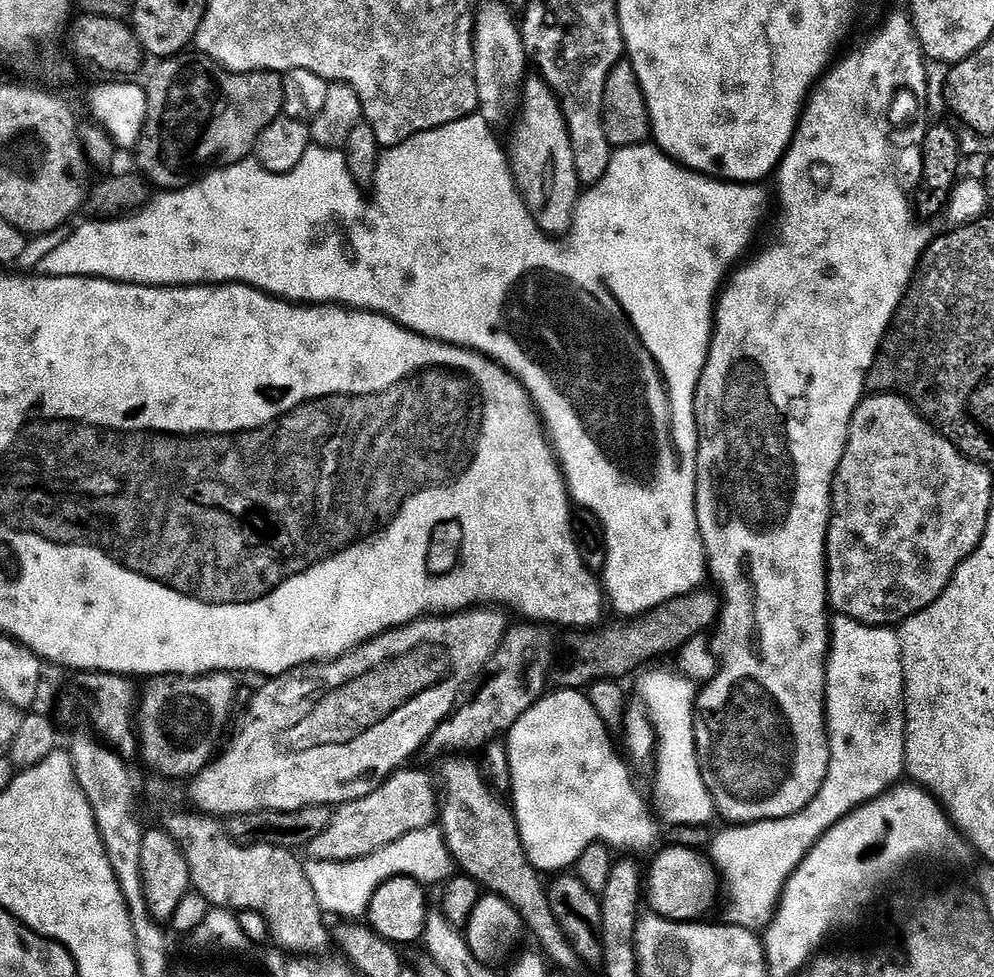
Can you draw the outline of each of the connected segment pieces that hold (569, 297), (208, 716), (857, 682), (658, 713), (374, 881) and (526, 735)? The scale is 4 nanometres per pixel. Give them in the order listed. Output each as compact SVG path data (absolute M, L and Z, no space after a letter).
M473 114L473 115L471 115L471 116L467 116L467 117L466 117L466 118L462 118L462 119L461 119L461 120L459 120L459 121L458 121L458 122L450 122L450 123L449 123L449 124L447 124L447 125L446 125L446 126L442 126L442 127L441 127L441 128L431 128L431 129L430 129L430 130L426 130L426 131L425 131L425 132L418 132L418 133L416 133L416 135L414 135L414 136L412 136L412 137L410 137L410 138L409 138L409 140L407 140L407 141L406 141L406 142L402 142L402 143L401 143L401 144L399 144L399 145L398 145L398 146L394 146L394 147L393 147L393 148L389 148L389 149L387 149L387 150L384 150L384 151L381 151L381 153L380 153L380 160L379 160L379 161L378 161L378 168L377 168L377 170L376 170L376 177L374 177L374 178L373 178L373 179L372 179L372 182L371 182L371 185L370 185L370 191L372 191L372 201L368 201L368 200L364 200L364 196L363 196L363 194L362 194L362 193L360 193L360 192L363 192L363 191L362 191L362 188L361 188L361 185L359 185L359 184L357 184L357 182L356 182L356 179L355 179L355 178L354 178L354 177L353 177L353 176L352 176L352 175L351 175L351 174L350 174L350 170L349 170L349 169L348 169L348 163L347 163L347 162L346 162L346 158L345 158L345 157L344 157L344 154L343 154L343 151L340 151L340 150L337 150L337 149L334 149L334 148L318 148L318 147L315 147L315 146L313 146L313 147L311 147L311 148L308 148L308 149L307 149L307 150L306 150L306 154L302 154L302 162L298 162L298 166L294 166L294 170L290 170L290 171L289 171L289 172L287 172L287 173L286 173L286 174L270 174L270 173L269 173L269 172L268 172L268 171L266 171L266 170L265 170L265 169L264 169L264 167L263 167L263 166L261 166L261 164L259 164L259 162L258 162L258 161L256 161L256 160L255 160L255 159L254 159L254 158L249 158L249 159L247 159L247 160L243 160L243 161L242 161L242 162L238 162L238 163L237 163L237 164L231 164L231 165L230 165L230 166L229 166L229 167L228 167L228 168L217 168L217 169L216 169L216 171L214 171L214 172L210 172L210 173L208 173L208 175L207 175L207 176L202 176L202 177L200 177L200 179L199 179L199 180L197 180L197 181L196 181L196 183L195 183L195 184L188 184L188 185L186 185L186 187L184 187L184 188L178 188L178 189L175 189L175 190L168 190L168 191L165 191L165 192L164 192L164 193L163 193L163 194L160 194L160 197L158 197L158 198L157 198L157 196L156 196L156 197L155 197L155 198L152 198L152 199L150 199L150 200L149 200L149 201L148 201L148 203L147 203L147 204L145 204L145 205L144 205L144 207L143 207L143 208L142 208L142 209L141 209L141 210L139 210L139 211L138 211L138 212L136 212L136 213L134 213L134 214L132 214L132 215L129 215L129 216L127 216L127 217L123 217L123 218L119 218L119 219L114 219L114 220L103 220L103 221L95 221L95 220L90 220L90 221L87 221L87 222L85 222L85 223L86 223L86 224L84 224L84 225L82 225L82 226L81 226L81 227L80 227L80 228L78 228L78 227L77 227L77 228L76 228L76 229L75 229L75 230L74 230L74 231L73 231L73 233L72 233L72 235L71 235L71 236L70 236L70 238L68 238L68 241L66 241L66 242L65 242L65 243L64 243L64 244L63 244L63 245L61 245L61 246L60 246L60 247L58 247L58 248L57 248L57 249L55 249L55 251L53 251L53 252L52 252L52 253L51 253L51 254L49 254L49 255L48 255L48 256L47 256L47 257L45 257L45 258L44 258L44 259L42 259L42 261L41 261L41 262L40 262L40 264L39 264L39 266L38 266L38 268L37 268L37 269L36 269L36 272L37 272L37 275L39 275L39 276L52 276L52 277L70 277L70 276L94 276L94 277L95 277L95 278L96 278L96 279L105 279L105 280L114 280L114 281L118 281L118 282L120 282L120 283L135 283L135 284L140 284L140 285L146 285L146 286L148 286L148 287L149 287L149 288L186 288L186 287L188 287L188 285L190 285L190 284L245 284L245 285L246 285L246 286L250 286L250 287L251 287L251 288L256 288L256 289L257 289L257 290L258 290L258 291L260 291L260 292L266 292L266 293L268 293L268 295L270 295L270 296L275 296L275 297L276 297L276 299L278 299L278 300L291 300L291 301L292 301L292 303L293 303L293 304L335 304L335 305L337 305L337 306L339 306L339 307L342 307L342 308L355 308L355 309L357 309L357 310L359 310L359 311L361 311L361 312L377 312L377 313L378 313L378 314L379 314L379 315L380 315L380 316L389 316L389 317L390 317L390 319L392 319L392 320L393 320L393 321L394 321L394 322L398 322L398 323L399 323L399 324L400 324L400 325L402 325L402 327L403 327L403 328L408 328L408 329L409 329L409 330L411 330L411 332L417 332L417 334L418 334L418 335L420 335L420 336L425 336L425 337L426 337L426 338L430 338L430 339L431 339L431 340L440 340L440 341L442 341L442 342L443 342L443 343L444 343L444 344L453 344L453 345L454 345L454 346L458 346L458 347L459 347L459 348L468 348L468 349L469 349L469 350L470 350L470 351L472 351L472 352L480 352L480 353L482 353L482 354L483 354L483 355L484 355L484 356L487 356L487 357L488 357L488 359L489 359L489 360L493 360L493 361L494 361L494 362L495 362L495 364L498 364L498 365L500 365L500 367L501 367L501 368L504 368L504 369L506 369L506 371L508 371L508 373L510 373L510 375L511 375L511 376L515 376L515 377L516 377L516 379L517 379L517 380L519 380L519 382L520 382L520 384L521 384L521 385L522 385L522 387L523 387L523 388L525 388L525 390L527 390L527 391L528 391L528 397L529 397L529 398L530 398L530 399L531 399L531 400L532 400L532 403L533 403L533 405L534 405L534 407L535 407L535 409L536 409L536 411L537 411L537 412L539 412L539 413L540 413L540 418L541 418L541 421L542 421L542 423L543 423L543 425L544 425L544 427L545 427L545 429L546 429L546 435L547 435L547 437L548 437L548 439L549 439L549 441L550 441L550 443L551 443L551 445L552 445L552 450L553 450L553 452L555 452L555 453L556 453L556 461L558 461L558 463L560 463L560 471L561 471L561 472L563 472L563 473L564 473L564 481L566 481L566 482L567 482L567 483L568 483L568 495L569 495L569 497L570 497L570 500L571 500L571 503L572 503L572 504L573 504L573 505L576 505L576 506L579 506L579 504L581 504L581 506L582 506L582 507L584 507L584 508L585 508L585 510L586 510L586 511L588 511L588 512L593 512L593 514L594 514L594 515L596 515L596 516L597 516L597 518L598 518L598 519L600 519L600 524L601 524L601 526L602 526L602 527L604 527L604 548L605 548L605 552L604 552L604 576L603 576L603 572L602 572L602 587L603 587L603 589L604 589L604 591L605 591L605 593L606 593L606 600L607 600L607 603L608 603L608 604L609 604L609 605L610 605L610 608L611 608L611 611L612 611L612 608L613 608L613 610L614 610L614 611L616 611L616 612L617 612L617 614L618 614L618 615L620 615L620 616L624 616L624 617L620 617L620 618L635 618L635 617L638 617L638 616L643 616L643 615L644 615L644 613L645 613L645 612L648 612L648 611L650 611L650 609L651 609L651 608L657 608L657 607L658 607L658 606L662 606L662 605L663 605L663 604L664 604L664 603L666 603L666 602L667 602L667 601L668 601L668 600L673 600L673 599L674 599L674 598L678 598L678 597L679 597L679 596L685 596L685 594L686 594L686 593L687 593L687 592L695 592L695 591L697 591L697 589L699 589L699 588L700 588L700 587L701 587L701 584L700 584L700 572L701 572L701 576L702 576L702 569L703 569L703 568L704 568L704 567L705 567L705 564L706 564L706 561L705 561L705 559L704 559L704 543L703 543L703 542L702 542L702 534L701 534L701 533L700 533L700 531L699 531L699 530L698 530L698 514L697 514L697 513L696 513L696 455L697 455L697 454L698 454L698 434L697 434L697 433L696 433L696 387L697 387L697 386L698 386L698 382L699 382L699 381L700 381L700 377L699 377L699 375L696 375L696 374L694 374L694 368L693 368L693 372L692 372L692 295L694 295L694 294L695 294L695 292L696 292L696 288L695 288L695 284L696 284L696 280L700 280L700 279L704 279L704 280L712 280L712 279L714 279L714 278L715 278L715 276L716 276L716 275L718 275L718 274L719 274L719 272L720 272L720 271L724 271L724 274L728 274L728 273L731 273L731 272L732 272L732 271L733 271L733 269L735 269L735 268L736 268L736 267L737 267L737 265L739 265L739 264L740 264L740 263L741 263L741 261L743 261L743 260L744 260L744 259L745 259L745 256L744 256L744 251L746 251L746 250L747 250L747 248L748 248L748 247L750 247L750 246L751 246L751 244L752 244L752 239L754 239L754 238L755 238L755 236L756 236L756 231L758 231L758 230L759 230L759 228L760 228L760 223L762 223L762 222L763 222L763 220L764 220L764 211L766 211L766 210L767 210L767 208L768 208L768 200L769 200L769 204L770 204L770 196L769 196L769 193L768 193L768 196L767 196L767 194L766 194L766 193L764 193L764 192L763 192L763 190L762 190L762 189L760 189L760 188L763 188L763 187L761 187L761 185L760 185L760 184L759 184L759 183L754 183L754 184L738 184L738 183L735 183L735 182L729 182L729 181L727 181L727 180L717 180L717 179L715 179L715 178L713 178L713 177L711 177L711 176L704 176L704 175L703 175L703 174L702 174L702 173L701 173L701 172L691 172L691 171L690 171L690 169L689 169L689 168L686 168L686 167L684 167L684 165L682 165L682 164L678 164L678 163L676 163L676 161L675 161L675 160L672 160L672 159L671 159L671 158L669 158L669 156L666 156L666 155L664 155L664 153L663 153L663 152L661 152L661 151L660 151L660 149L659 149L659 148L657 148L657 147L655 147L655 146L653 146L653 145L652 145L652 144L651 144L651 143L648 143L648 142L645 142L645 143L642 143L642 144L639 144L639 145L638 145L638 146L630 146L630 147L629 147L629 148L617 148L617 149L615 149L615 151L613 151L613 154L612 154L612 157L611 157L611 158L610 158L610 166L606 166L606 174L602 174L602 178L601 178L601 179L600 179L600 181L598 181L598 182L597 182L597 184L593 184L593 185L591 185L591 187L589 187L589 188L588 188L588 189L587 189L587 191L585 191L585 192L584 192L584 193L583 193L583 195L581 195L581 197L580 197L580 200L579 200L579 201L578 201L578 203L577 203L577 204L576 204L576 213L575 213L575 214L574 214L574 218L573 218L573 219L572 219L572 229L571 229L571 230L570 230L570 231L569 231L569 232L567 232L567 233L566 233L566 239L565 239L565 240L564 240L564 241L563 241L563 242L561 242L561 241L560 241L560 240L559 240L559 239L556 239L556 238L553 238L553 237L551 237L551 236L548 236L548 235L546 235L546 234L545 234L545 233L544 233L544 231L543 231L543 230L542 230L542 229L540 229L540 227L538 227L538 226L537 226L537 225L536 225L536 223L534 223L534 221L532 221L532 218L531 218L531 216L529 216L529 215L528 215L528 211L527 211L527 210L526 210L526 206L525 206L525 205L524 205L524 199L522 199L522 197L521 197L521 196L520 196L520 192L519 192L519 191L518 191L518 189L516 189L516 182L515 182L515 180L513 180L513 179L512 179L512 170L511 170L511 167L510 167L510 165L509 165L509 162L508 162L508 158L507 158L507 155L505 155L505 153L504 153L504 152L503 152L503 151L502 151L502 148L501 148L501 152L500 152L500 144L499 144L499 142L498 142L498 141L496 141L496 136L495 136L495 134L494 134L494 133L492 133L492 132L495 132L495 131L494 131L494 128L493 128L493 125L490 125L490 124L487 124L487 123L486 123L486 122L485 122L485 120L484 120L484 117L483 117L483 116L481 116L481 115L479 115L479 114Z
M210 672L203 676L161 676L149 679L148 689L145 692L143 689L138 700L140 741L138 756L141 761L144 759L145 766L153 768L160 776L187 781L212 763L221 747L220 735L228 724L228 715L231 714L232 703L236 700L236 680L237 677L231 672Z
M839 614L833 615L830 620L830 647L828 649L828 669L826 670L826 690L824 691L824 710L826 713L826 719L828 722L828 745L830 746L830 770L828 771L828 777L826 778L826 782L822 782L822 790L818 790L818 794L812 801L809 802L798 814L794 814L793 816L787 816L786 818L782 818L781 820L760 820L756 824L738 824L735 826L725 827L725 832L720 832L716 837L712 840L712 852L710 851L710 859L713 864L716 865L717 872L720 873L720 879L722 881L723 887L726 889L726 898L728 894L728 916L726 916L727 923L736 924L740 928L748 928L752 932L759 933L761 930L767 928L768 923L772 921L772 916L776 912L776 906L780 903L780 895L784 892L784 888L788 885L789 878L794 874L794 870L804 861L804 856L813 846L817 844L818 841L824 837L828 833L831 828L834 827L836 823L841 820L844 816L849 816L853 810L860 807L860 805L864 804L868 800L872 800L875 796L881 796L884 792L888 791L889 788L893 787L905 775L906 769L904 767L904 671L902 670L902 650L900 649L900 637L897 635L895 631L891 627L888 626L873 626L870 624L860 624L857 620L851 620L849 616L842 616Z
M679 671L648 672L640 680L640 700L652 720L658 747L654 757L656 792L664 801L660 808L672 824L708 824L717 819L716 804L706 790L696 757L696 698L698 688Z
M433 826L414 830L414 834L406 834L406 838L398 838L398 842L390 842L390 846L382 846L382 850L357 860L312 860L306 871L310 878L310 886L314 886L314 898L318 898L321 910L329 917L340 916L336 918L356 922L367 917L374 894L386 881L399 876L411 876L425 886L440 884L454 872L454 861L444 841L443 832L439 827Z
M575 688L555 691L541 696L506 733L512 775L510 804L514 809L516 824L520 828L520 841L524 843L528 860L537 870L568 870L575 865L582 850L591 844L607 844L613 850L640 848L643 844L655 849L656 820L648 813L648 804L640 797L632 781L633 769L618 748L616 753L608 737L609 725L597 714L583 691Z

